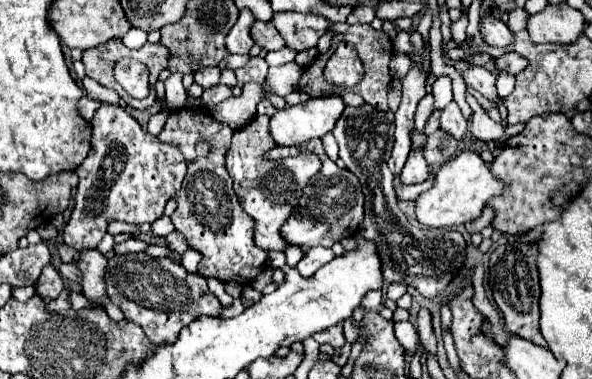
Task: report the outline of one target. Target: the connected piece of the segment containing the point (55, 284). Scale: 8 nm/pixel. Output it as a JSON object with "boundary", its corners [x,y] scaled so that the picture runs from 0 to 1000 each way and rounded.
{"boundary":[[[78,702],[74,718],[68,723],[61,755],[64,755],[64,776],[68,776],[68,781],[98,786],[98,781],[105,776],[105,765],[108,765],[108,739],[105,739],[105,728],[95,718],[91,702]]]}

